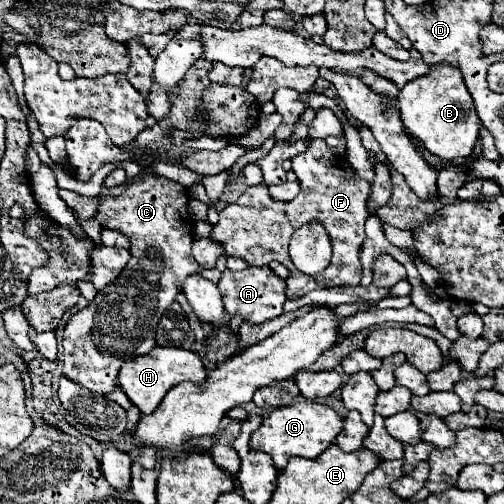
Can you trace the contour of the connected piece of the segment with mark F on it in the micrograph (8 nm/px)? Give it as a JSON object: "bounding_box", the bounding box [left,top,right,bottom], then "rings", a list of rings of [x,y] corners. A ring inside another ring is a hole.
{"bounding_box":[210,139,370,299],"rings":[[[310,139],[310,145],[304,153],[294,157],[294,173],[300,179],[300,193],[294,201],[274,201],[270,197],[268,187],[254,185],[248,187],[236,203],[230,203],[220,211],[220,221],[214,225],[210,237],[220,241],[226,249],[226,255],[242,257],[250,265],[268,265],[270,261],[280,261],[290,269],[288,299],[298,299],[312,289],[318,287],[352,287],[360,283],[362,265],[360,265],[360,247],[364,241],[364,223],[368,219],[368,197],[370,185],[360,179],[350,163],[344,157],[330,153],[322,139]],[[310,221],[322,221],[332,239],[332,263],[326,273],[334,273],[328,277],[334,285],[326,285],[324,277],[310,277],[304,273],[294,273],[294,263],[288,257],[288,239],[290,235]]]}

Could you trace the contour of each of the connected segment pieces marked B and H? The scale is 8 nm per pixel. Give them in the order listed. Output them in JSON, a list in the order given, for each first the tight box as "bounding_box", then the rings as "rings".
[{"bounding_box":[396,63,480,161],"rings":[[[440,63],[432,67],[428,75],[406,83],[396,97],[396,105],[406,131],[432,155],[440,157],[442,161],[458,161],[472,153],[480,131],[480,119],[464,85],[462,73],[456,67]]]},{"bounding_box":[118,347,208,415],"rings":[[[154,347],[150,353],[126,361],[118,373],[122,391],[146,415],[152,413],[160,405],[166,391],[172,389],[176,383],[180,383],[180,381],[202,383],[202,381],[206,381],[206,377],[208,377],[208,373],[206,373],[204,363],[198,357],[198,353],[188,351],[188,349],[174,349],[174,347]]]}]

